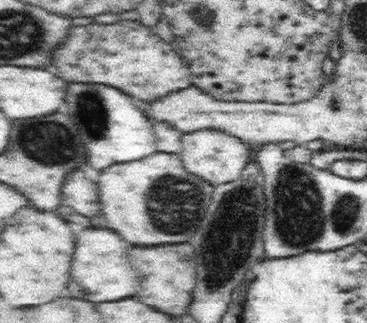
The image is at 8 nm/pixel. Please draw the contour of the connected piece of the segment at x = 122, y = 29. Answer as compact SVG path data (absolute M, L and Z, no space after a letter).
M120 20L108 25L90 23L71 26L67 30L67 36L59 44L55 44L51 56L47 57L48 64L53 64L53 68L57 70L57 76L67 82L111 86L143 101L167 94L171 90L183 90L193 83L187 61L178 55L173 45L153 34L153 30L139 21Z

